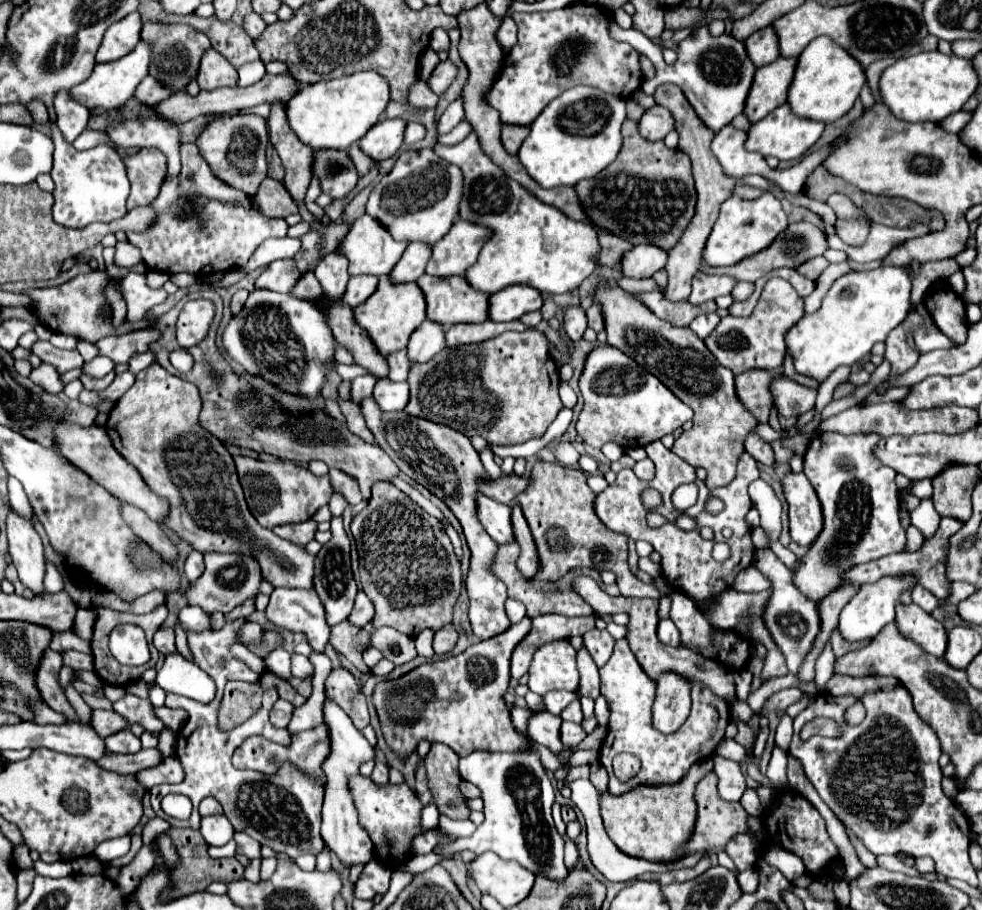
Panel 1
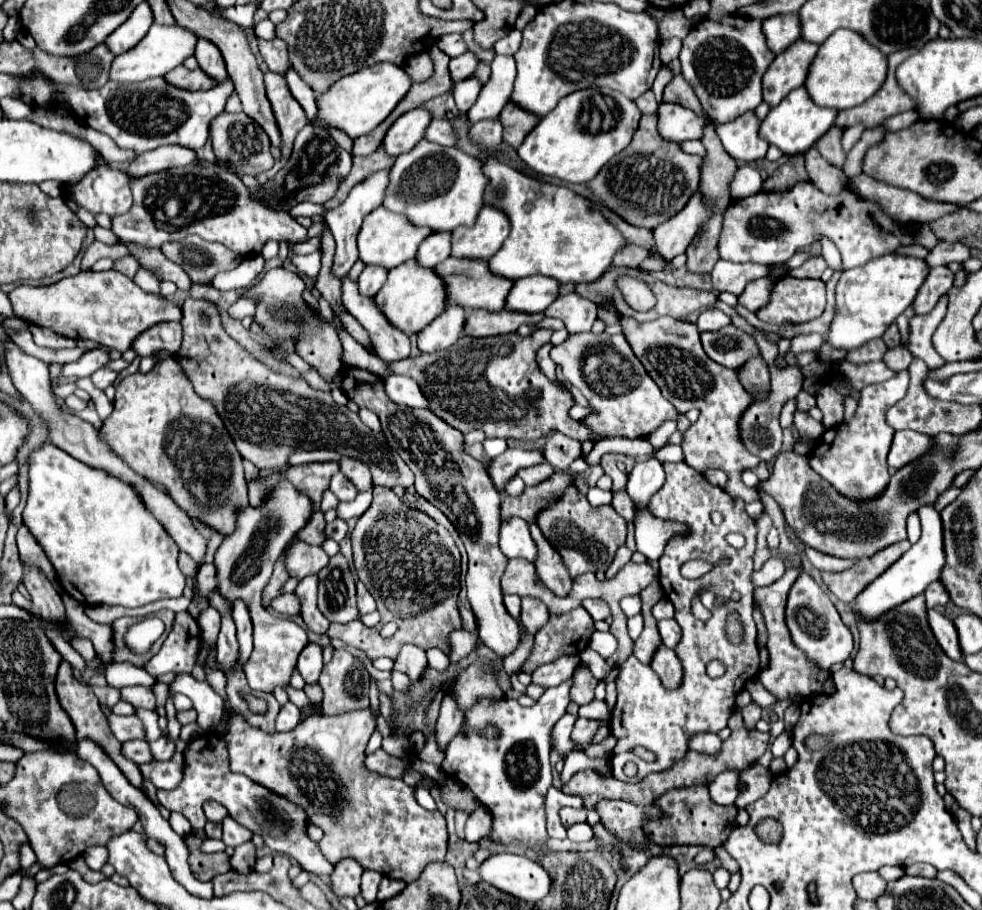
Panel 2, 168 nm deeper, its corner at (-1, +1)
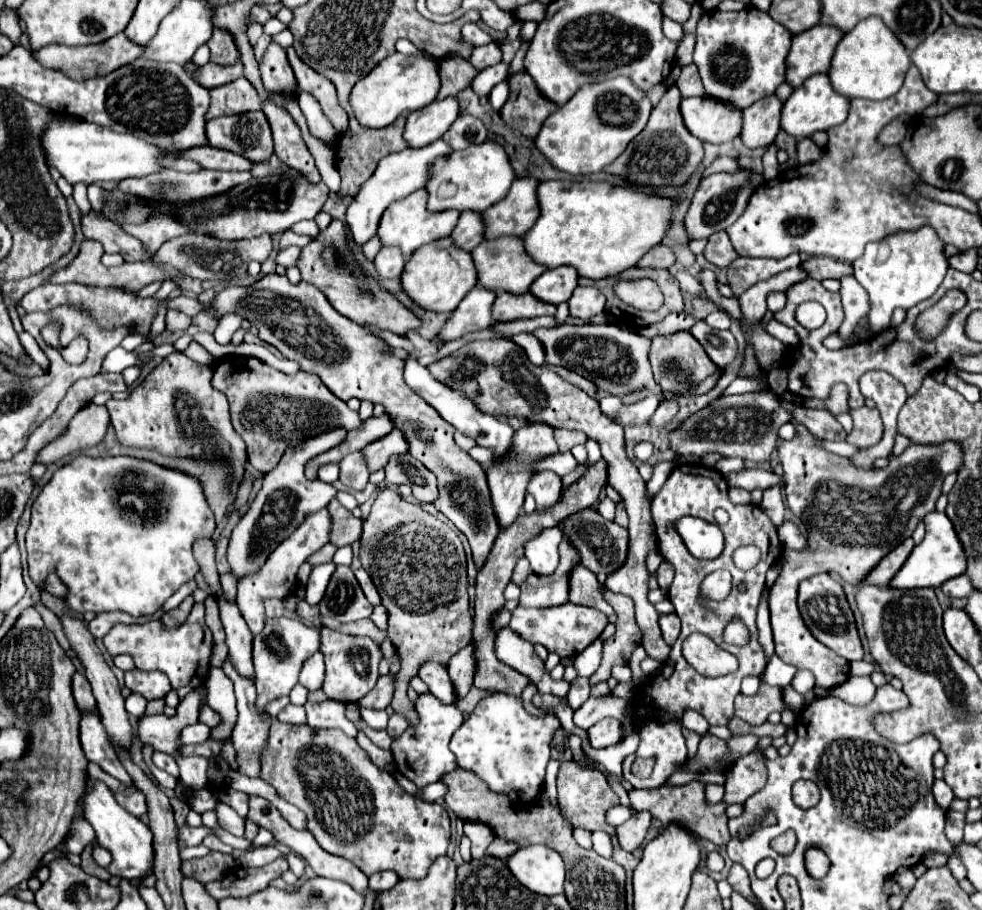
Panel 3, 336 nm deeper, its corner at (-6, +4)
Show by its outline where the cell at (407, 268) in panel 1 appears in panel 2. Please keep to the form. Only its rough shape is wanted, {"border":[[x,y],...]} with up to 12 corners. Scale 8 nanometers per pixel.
{"border":[[434,232],[418,246],[416,262],[434,268],[450,256],[450,232]]}

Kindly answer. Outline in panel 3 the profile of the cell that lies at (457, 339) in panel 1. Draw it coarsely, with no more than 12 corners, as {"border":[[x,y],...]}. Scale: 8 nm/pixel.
{"border":[[529,291],[499,293],[493,321],[555,315],[557,307],[539,303]]}

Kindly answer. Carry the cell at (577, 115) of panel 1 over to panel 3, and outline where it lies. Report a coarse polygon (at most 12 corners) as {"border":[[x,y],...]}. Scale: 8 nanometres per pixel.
{"border":[[627,77],[583,85],[541,127],[561,171],[603,171],[651,101]]}

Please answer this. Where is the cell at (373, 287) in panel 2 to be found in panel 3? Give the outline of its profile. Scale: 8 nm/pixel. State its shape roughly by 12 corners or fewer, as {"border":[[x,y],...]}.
{"border":[[383,247],[375,257],[381,277],[399,277],[405,257],[399,247]]}

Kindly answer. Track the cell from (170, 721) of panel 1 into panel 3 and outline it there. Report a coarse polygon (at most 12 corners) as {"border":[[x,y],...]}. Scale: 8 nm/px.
{"border":[[209,705],[201,707],[199,721],[217,727],[223,719]]}

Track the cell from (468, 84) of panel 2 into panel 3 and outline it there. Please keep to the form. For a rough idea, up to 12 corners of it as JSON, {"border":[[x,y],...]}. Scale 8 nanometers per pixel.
{"border":[[509,63],[479,71],[473,79],[477,95],[489,91],[509,75]]}

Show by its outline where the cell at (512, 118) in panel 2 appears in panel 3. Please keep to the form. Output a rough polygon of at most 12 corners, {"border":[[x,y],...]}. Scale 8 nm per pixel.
{"border":[[527,71],[509,75],[505,125],[535,139],[557,109]]}

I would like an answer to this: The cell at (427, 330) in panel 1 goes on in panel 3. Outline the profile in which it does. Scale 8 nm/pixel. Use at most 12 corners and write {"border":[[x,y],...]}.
{"border":[[477,285],[443,325],[445,341],[491,325],[495,291]]}

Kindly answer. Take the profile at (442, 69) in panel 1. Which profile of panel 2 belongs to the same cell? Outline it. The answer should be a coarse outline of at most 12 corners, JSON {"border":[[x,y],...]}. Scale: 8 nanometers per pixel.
{"border":[[470,52],[452,58],[448,66],[452,82],[466,80],[478,60]]}

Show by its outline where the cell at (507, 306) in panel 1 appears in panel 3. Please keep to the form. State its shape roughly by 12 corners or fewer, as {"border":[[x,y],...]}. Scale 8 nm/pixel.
{"border":[[575,267],[547,269],[531,293],[559,305],[579,285]]}

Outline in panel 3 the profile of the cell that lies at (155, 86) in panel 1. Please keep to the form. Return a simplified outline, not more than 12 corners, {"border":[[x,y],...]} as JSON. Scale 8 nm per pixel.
{"border":[[243,63],[199,67],[197,81],[207,87],[227,85],[243,75]]}

